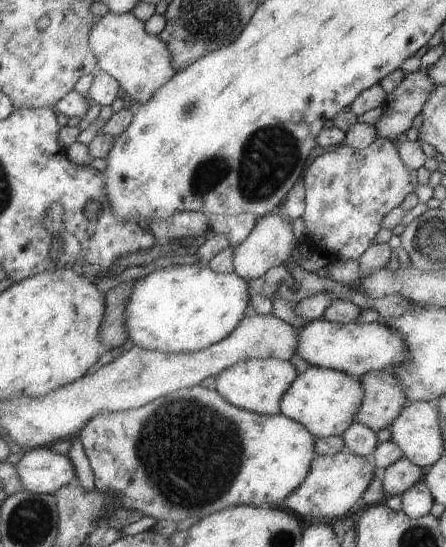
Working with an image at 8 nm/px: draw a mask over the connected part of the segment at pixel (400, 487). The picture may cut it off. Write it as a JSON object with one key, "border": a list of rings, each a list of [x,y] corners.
{"border":[[[400,458],[385,469],[383,490],[387,498],[402,495],[409,487],[424,477],[426,469],[418,467],[408,458]]]}

